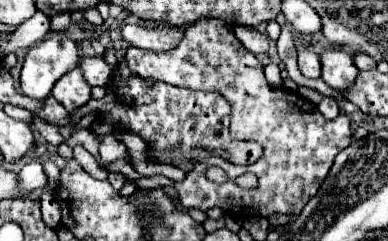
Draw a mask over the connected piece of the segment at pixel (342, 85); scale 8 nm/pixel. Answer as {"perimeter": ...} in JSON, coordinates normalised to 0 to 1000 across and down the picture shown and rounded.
{"perimeter":[[[843,203],[827,220],[822,245],[832,286],[832,336],[869,378],[889,378],[925,303],[910,270],[910,237],[879,203]]]}

